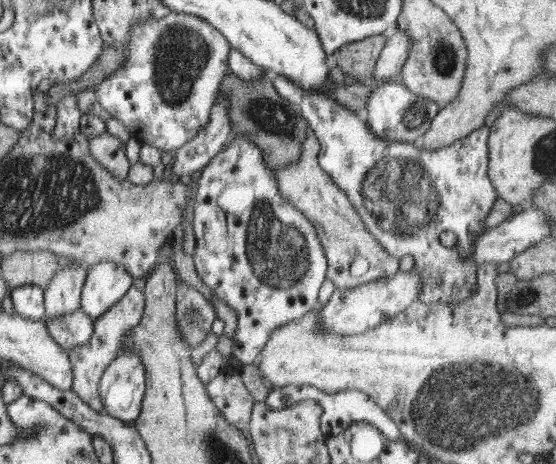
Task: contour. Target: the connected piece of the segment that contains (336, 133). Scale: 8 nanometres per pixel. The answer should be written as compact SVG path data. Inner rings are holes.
M278 74L272 75L271 79L279 94L302 110L310 131L315 133L322 147L319 165L347 193L352 206L362 216L367 230L379 240L388 254L400 260L405 255L413 257L414 267L418 267L420 283L418 299L430 304L434 301L458 302L472 296L479 289L479 268L472 259L472 250L476 248L477 238L486 234L486 229L482 228L482 220L488 216L498 191L489 175L490 127L484 124L454 144L438 150L425 149L421 140L389 142L387 138L378 138L375 135L368 117L364 118L340 105L327 91L303 89L299 84ZM446 230L458 237L455 247L446 248L440 244L440 234Z

